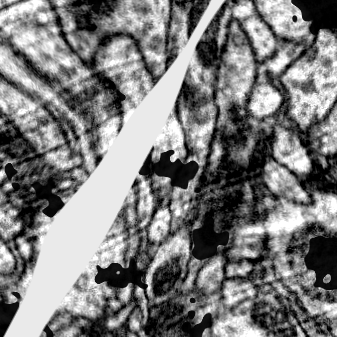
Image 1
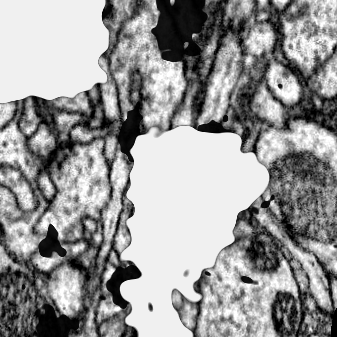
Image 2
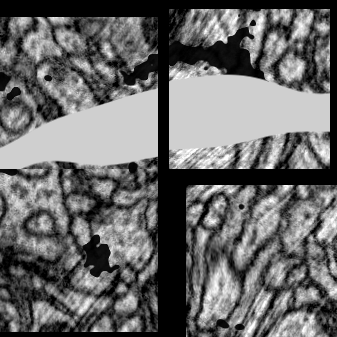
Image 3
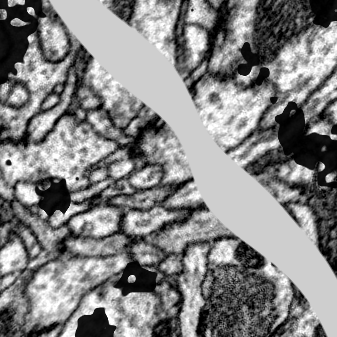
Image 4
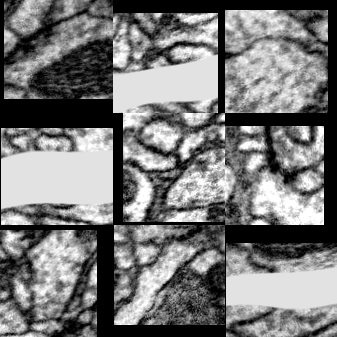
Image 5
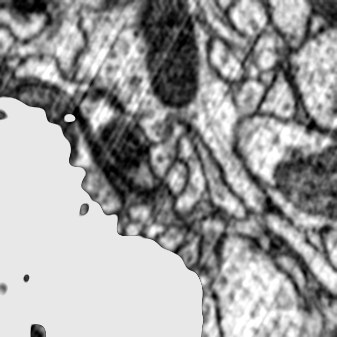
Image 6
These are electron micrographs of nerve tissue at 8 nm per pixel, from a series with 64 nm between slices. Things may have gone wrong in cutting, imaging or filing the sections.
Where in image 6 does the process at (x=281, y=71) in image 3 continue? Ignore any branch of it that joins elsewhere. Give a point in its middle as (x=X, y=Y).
(x=229, y=67)

